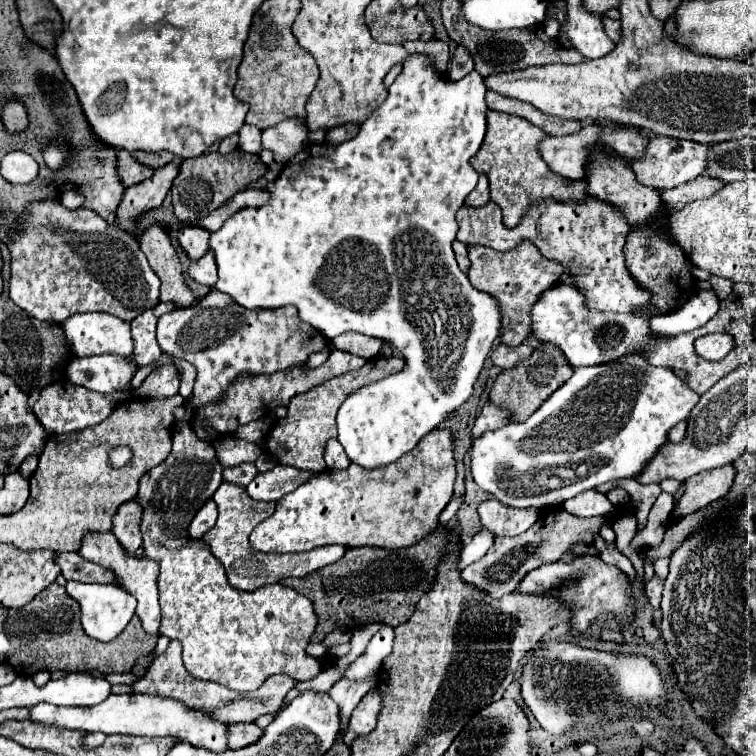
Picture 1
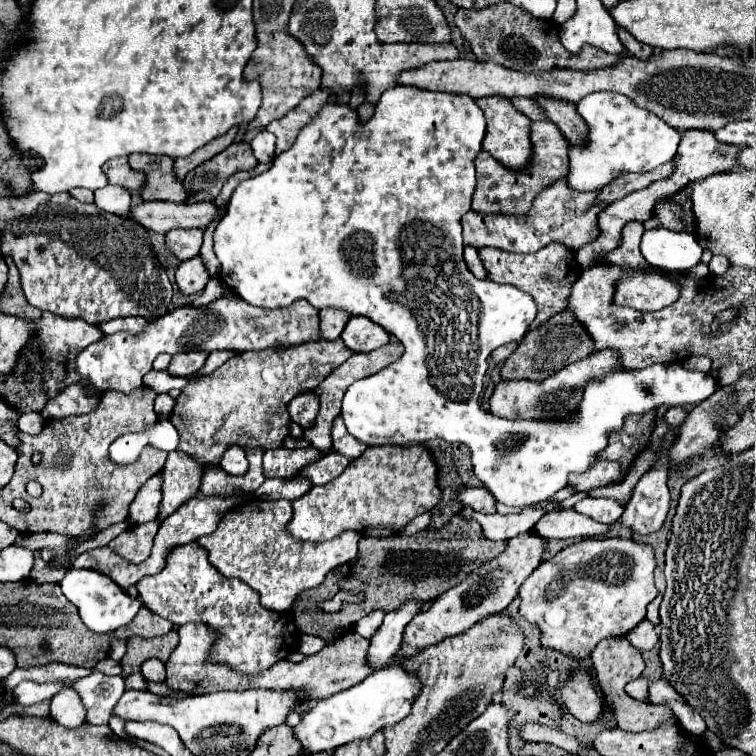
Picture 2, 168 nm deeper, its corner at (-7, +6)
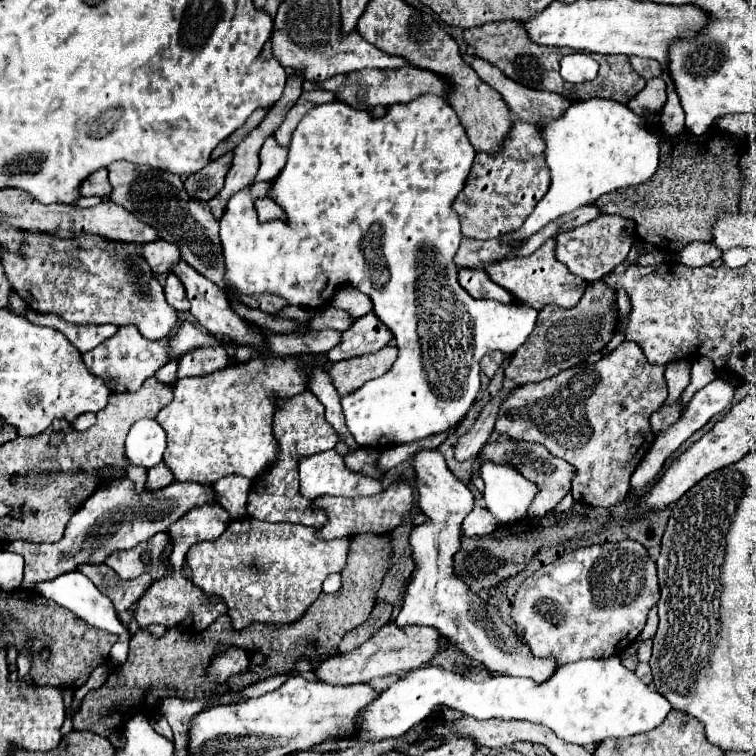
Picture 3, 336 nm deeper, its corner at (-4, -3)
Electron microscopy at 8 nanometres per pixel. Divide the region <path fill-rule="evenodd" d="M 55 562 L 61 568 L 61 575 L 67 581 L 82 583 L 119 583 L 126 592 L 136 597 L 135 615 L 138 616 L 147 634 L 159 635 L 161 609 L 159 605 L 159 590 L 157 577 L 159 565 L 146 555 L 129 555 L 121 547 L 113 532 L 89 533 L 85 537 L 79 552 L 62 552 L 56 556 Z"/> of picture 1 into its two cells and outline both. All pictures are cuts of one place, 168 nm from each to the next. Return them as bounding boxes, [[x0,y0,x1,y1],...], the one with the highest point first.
[[79,532,161,635],[55,552,118,583]]

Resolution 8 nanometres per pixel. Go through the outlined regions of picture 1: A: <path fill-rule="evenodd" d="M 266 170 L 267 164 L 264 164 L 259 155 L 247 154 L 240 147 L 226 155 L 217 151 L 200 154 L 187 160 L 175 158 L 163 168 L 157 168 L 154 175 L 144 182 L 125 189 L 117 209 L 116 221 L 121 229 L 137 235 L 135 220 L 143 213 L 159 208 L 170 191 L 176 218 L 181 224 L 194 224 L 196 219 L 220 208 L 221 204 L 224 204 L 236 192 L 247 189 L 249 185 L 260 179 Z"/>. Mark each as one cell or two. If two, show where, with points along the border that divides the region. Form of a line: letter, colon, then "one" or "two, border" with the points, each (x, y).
A: two, border (182, 160), (179, 164), (178, 173), (171, 183), (170, 190)

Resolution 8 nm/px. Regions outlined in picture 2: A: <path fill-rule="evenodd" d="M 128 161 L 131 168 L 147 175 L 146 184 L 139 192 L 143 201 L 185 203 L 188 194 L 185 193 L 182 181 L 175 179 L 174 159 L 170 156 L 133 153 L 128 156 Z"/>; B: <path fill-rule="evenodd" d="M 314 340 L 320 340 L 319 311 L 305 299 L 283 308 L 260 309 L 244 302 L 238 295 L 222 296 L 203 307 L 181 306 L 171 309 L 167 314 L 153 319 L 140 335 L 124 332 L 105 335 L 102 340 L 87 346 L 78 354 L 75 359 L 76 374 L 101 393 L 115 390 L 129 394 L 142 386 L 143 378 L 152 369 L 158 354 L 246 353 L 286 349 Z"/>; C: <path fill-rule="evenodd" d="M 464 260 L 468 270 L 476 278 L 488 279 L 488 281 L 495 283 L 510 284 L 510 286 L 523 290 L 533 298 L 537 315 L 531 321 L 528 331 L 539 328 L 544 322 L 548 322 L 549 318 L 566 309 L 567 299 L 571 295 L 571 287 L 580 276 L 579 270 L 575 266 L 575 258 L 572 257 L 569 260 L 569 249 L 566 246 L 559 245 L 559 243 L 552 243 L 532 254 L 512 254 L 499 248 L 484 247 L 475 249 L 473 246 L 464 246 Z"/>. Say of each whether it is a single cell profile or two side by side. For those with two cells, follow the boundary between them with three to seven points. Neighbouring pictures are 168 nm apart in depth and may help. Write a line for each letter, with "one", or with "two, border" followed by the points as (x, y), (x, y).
A: one
B: one
C: two, border (478, 249), (477, 255), (487, 278)

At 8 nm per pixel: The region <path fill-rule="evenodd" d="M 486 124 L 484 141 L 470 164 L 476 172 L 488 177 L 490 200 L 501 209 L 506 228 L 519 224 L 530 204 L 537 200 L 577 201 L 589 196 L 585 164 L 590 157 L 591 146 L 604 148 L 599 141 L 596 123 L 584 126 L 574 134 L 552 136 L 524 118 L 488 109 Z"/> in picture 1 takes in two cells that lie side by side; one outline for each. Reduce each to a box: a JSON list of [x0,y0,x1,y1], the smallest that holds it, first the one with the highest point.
[[470,109,589,228],[538,123,604,181]]

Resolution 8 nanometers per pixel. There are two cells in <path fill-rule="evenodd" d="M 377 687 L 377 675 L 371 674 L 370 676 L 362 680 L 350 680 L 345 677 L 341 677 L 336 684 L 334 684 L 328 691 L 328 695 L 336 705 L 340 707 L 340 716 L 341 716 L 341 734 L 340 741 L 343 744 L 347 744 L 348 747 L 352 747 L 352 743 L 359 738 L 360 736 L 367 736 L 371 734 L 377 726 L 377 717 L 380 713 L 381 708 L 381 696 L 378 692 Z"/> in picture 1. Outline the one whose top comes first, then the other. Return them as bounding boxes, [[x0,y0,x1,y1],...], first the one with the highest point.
[[328,674,377,734],[340,688,381,747]]

